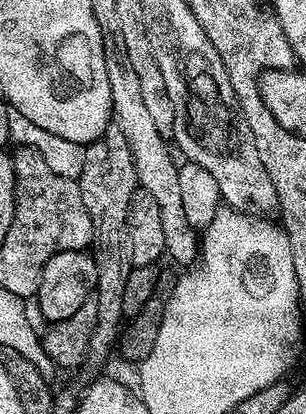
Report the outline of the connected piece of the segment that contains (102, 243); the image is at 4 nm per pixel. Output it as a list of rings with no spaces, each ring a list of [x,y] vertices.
[[[110,127],[97,141],[91,141],[84,146],[84,162],[82,163],[82,175],[78,179],[82,191],[82,203],[86,203],[86,211],[92,220],[92,244],[90,252],[96,260],[98,267],[98,279],[96,280],[96,292],[94,294],[98,303],[98,319],[90,339],[87,364],[100,365],[111,353],[122,332],[122,322],[125,320],[122,311],[122,295],[126,292],[126,275],[134,268],[132,264],[132,248],[130,247],[130,235],[128,234],[128,208],[130,199],[136,194],[138,182],[136,168],[134,167],[134,155],[130,155],[130,143],[126,141],[126,135],[117,127]]]

